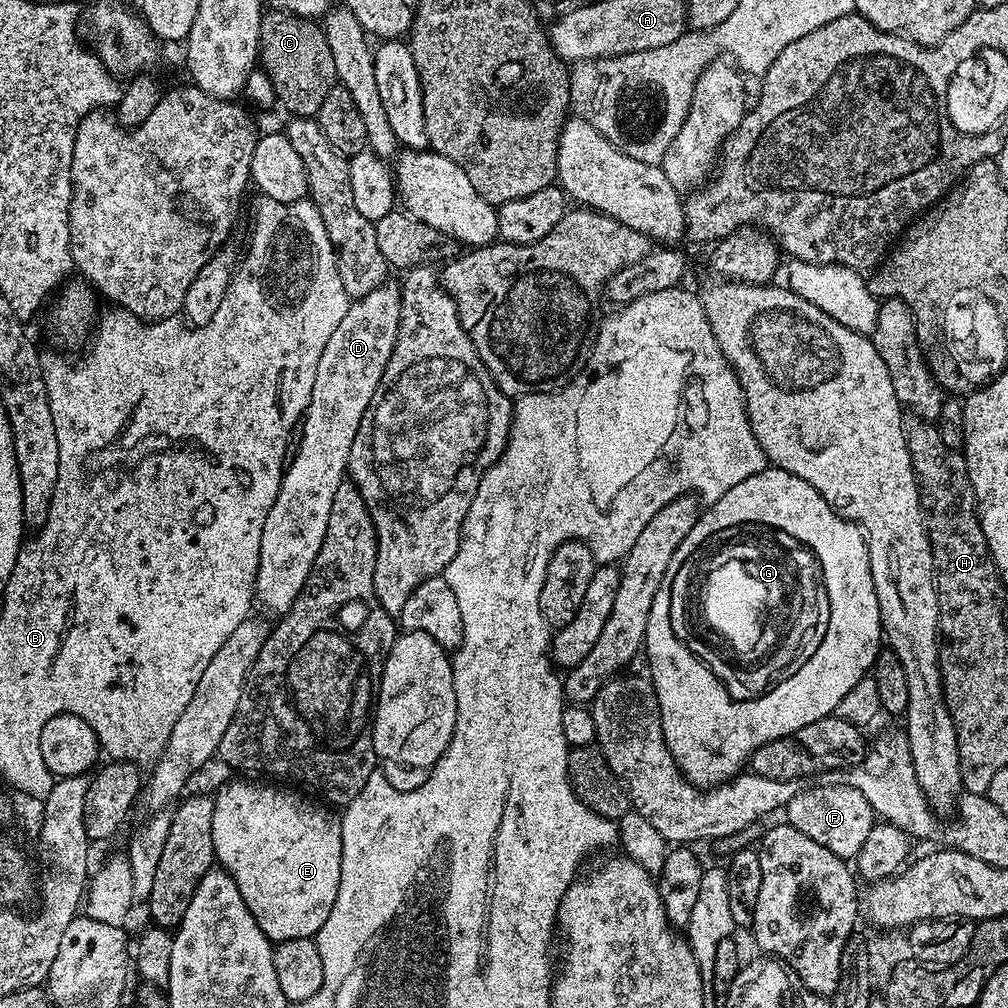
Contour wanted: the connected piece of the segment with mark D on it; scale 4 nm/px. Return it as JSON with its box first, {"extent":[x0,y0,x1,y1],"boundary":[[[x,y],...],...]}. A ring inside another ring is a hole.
{"extent":[254,282,400,614],"boundary":[[[392,282],[379,284],[374,290],[370,290],[370,294],[353,299],[346,310],[346,318],[342,318],[342,322],[338,324],[338,330],[334,330],[334,334],[330,336],[330,342],[326,344],[326,350],[322,352],[322,358],[318,362],[318,374],[314,380],[314,390],[312,391],[312,401],[308,404],[308,410],[302,417],[302,431],[299,433],[300,445],[295,445],[294,455],[291,457],[290,463],[284,469],[284,479],[280,484],[280,493],[270,514],[264,523],[262,532],[262,546],[260,547],[260,569],[256,575],[256,586],[254,596],[257,601],[260,600],[272,612],[280,612],[284,614],[291,609],[292,604],[298,598],[298,594],[304,589],[306,578],[310,574],[310,570],[314,566],[314,562],[318,558],[318,550],[322,550],[322,542],[326,538],[326,530],[328,523],[332,521],[332,511],[334,510],[334,498],[338,494],[338,490],[345,483],[346,473],[348,471],[348,459],[350,452],[354,446],[354,440],[358,433],[365,427],[366,417],[369,415],[370,409],[373,407],[374,401],[377,399],[378,393],[381,391],[384,383],[384,377],[389,371],[392,362],[392,351],[394,350],[394,342],[398,338],[398,330],[400,329],[400,288],[392,285]]]}

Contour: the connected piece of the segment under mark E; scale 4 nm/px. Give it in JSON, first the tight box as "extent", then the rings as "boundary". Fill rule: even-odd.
{"extent":[212,778,342,942],"boundary":[[[236,778],[229,784],[221,786],[214,792],[214,818],[212,819],[212,837],[214,838],[214,856],[219,867],[228,872],[234,878],[250,914],[254,914],[254,922],[266,934],[266,938],[273,942],[282,940],[306,940],[315,937],[317,930],[330,918],[330,910],[334,910],[334,898],[338,898],[338,886],[340,885],[340,875],[342,874],[342,826],[340,816],[337,813],[327,812],[324,808],[319,808],[308,796],[303,796],[295,787],[279,788],[279,783],[268,782],[259,784],[256,778]]]}

